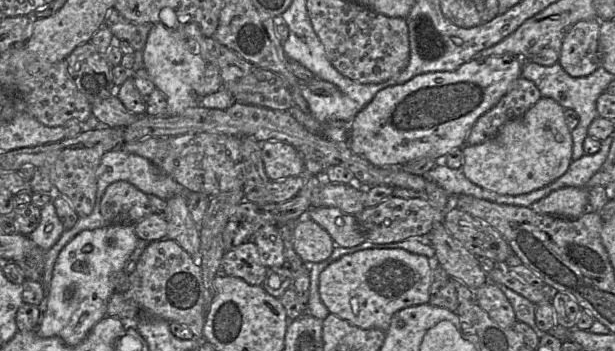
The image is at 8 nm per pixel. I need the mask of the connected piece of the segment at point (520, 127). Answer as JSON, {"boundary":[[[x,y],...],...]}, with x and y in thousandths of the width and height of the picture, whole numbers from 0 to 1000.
{"boundary":[[[881,276],[847,333],[820,353],[810,379],[777,413],[753,416],[754,499],[771,524],[815,556],[849,556],[883,536],[911,507],[930,462],[930,382],[922,362],[917,308],[896,279]]]}

